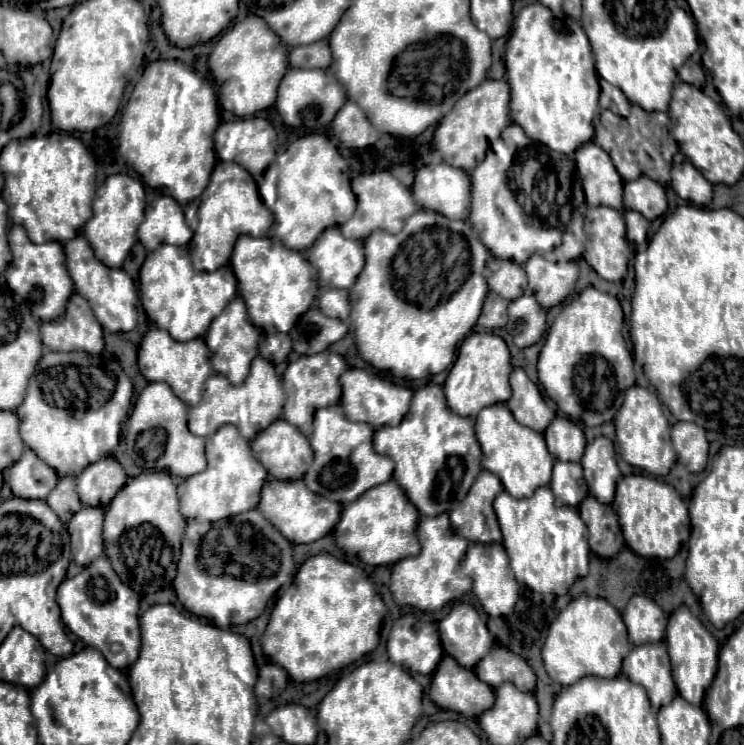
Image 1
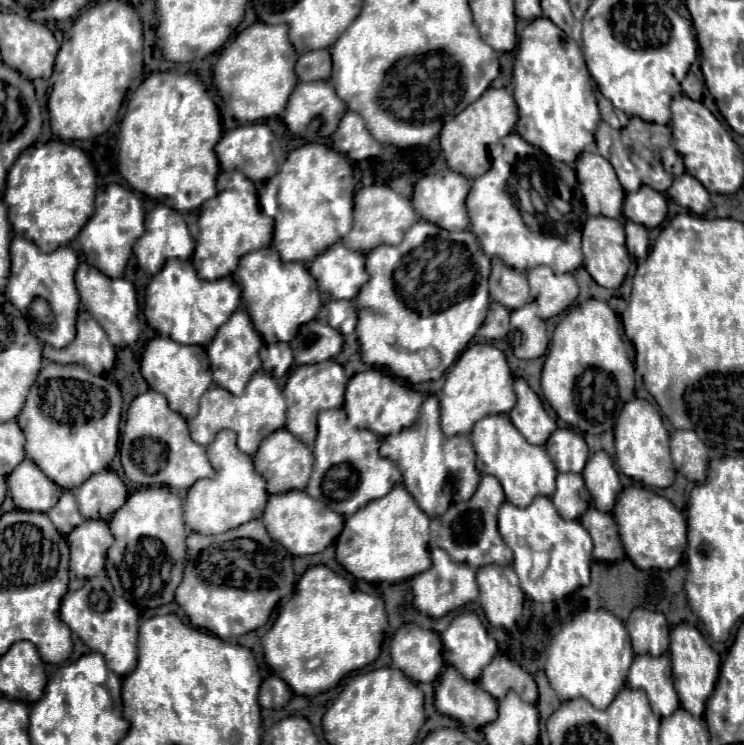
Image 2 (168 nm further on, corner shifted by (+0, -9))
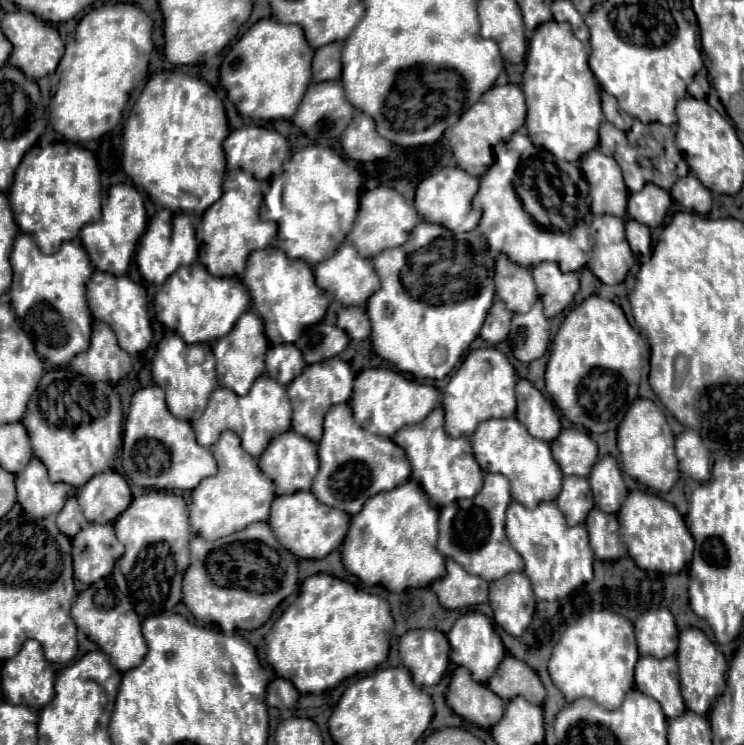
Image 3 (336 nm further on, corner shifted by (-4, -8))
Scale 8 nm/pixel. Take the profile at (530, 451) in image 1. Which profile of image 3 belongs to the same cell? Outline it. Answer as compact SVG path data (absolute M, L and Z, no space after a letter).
M516 417L482 421L476 427L470 441L472 441L474 455L476 455L482 471L506 475L510 479L512 499L522 503L526 509L534 509L540 501L552 501L558 497L564 475L562 475L558 463L552 459L550 445L546 441L534 439L526 431L526 427L522 427L522 423L518 423Z

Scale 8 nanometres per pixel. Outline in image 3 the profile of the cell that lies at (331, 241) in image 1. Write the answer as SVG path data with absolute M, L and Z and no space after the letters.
M342 243L330 259L324 259L322 263L318 263L314 267L314 275L316 275L318 287L322 287L328 295L332 295L336 301L340 301L342 305L348 305L348 307L350 305L364 305L366 299L374 291L380 289L380 279L372 267L372 261L362 259L350 243Z

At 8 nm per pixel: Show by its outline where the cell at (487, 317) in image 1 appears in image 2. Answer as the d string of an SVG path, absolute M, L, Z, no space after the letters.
M492 302L488 308L488 316L482 324L482 328L478 330L478 334L486 340L500 340L508 334L508 318L510 318L510 310L502 308L502 304Z

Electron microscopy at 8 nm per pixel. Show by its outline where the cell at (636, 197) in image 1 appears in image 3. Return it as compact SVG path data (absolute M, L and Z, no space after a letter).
M646 183L642 191L630 193L628 215L642 225L658 227L658 225L662 225L670 203L672 203L672 199L670 199L668 191L652 185L652 183Z

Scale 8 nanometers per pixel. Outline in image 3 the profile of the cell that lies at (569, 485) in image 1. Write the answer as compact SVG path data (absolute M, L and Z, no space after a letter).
M576 475L564 477L562 491L560 491L556 503L558 503L560 511L564 513L568 525L584 523L588 511L594 507L588 479L578 479Z

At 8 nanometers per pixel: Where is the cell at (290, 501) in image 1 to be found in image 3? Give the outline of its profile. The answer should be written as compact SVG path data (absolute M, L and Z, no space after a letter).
M298 491L294 495L282 495L274 499L268 525L272 527L278 543L282 543L282 547L286 547L298 559L322 559L344 541L350 515L318 503L310 491Z

